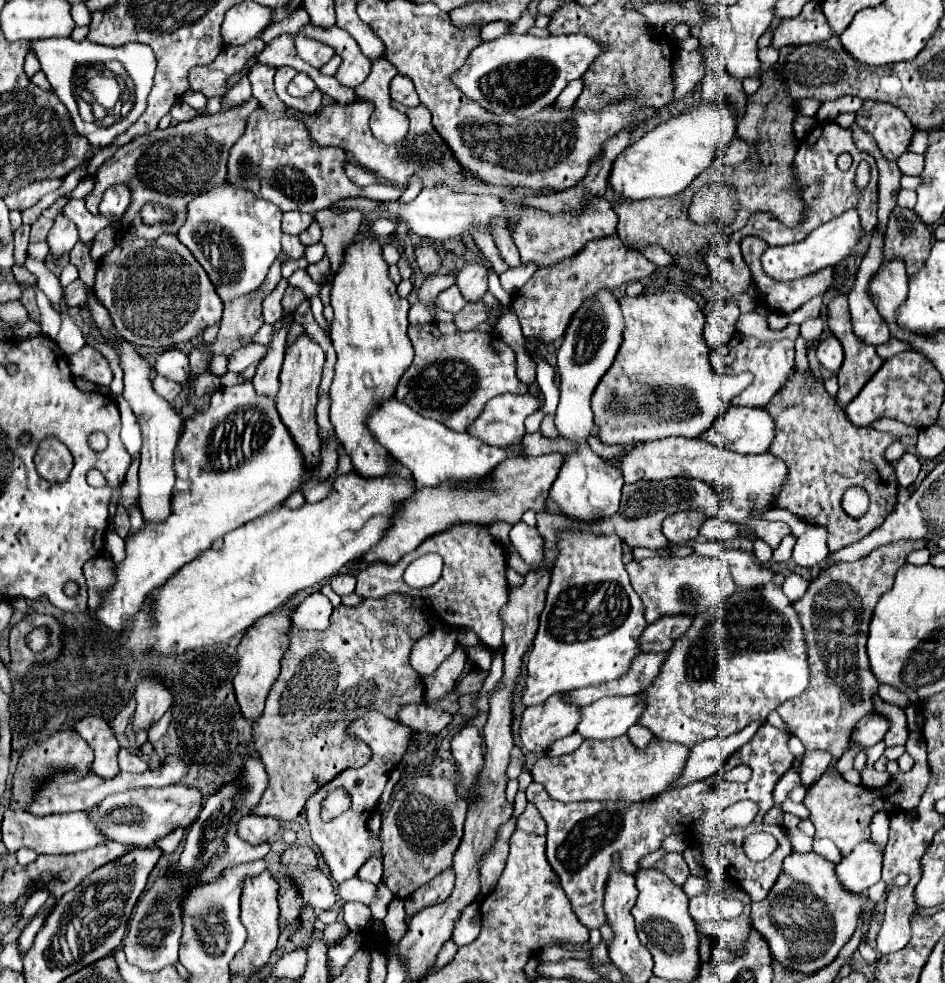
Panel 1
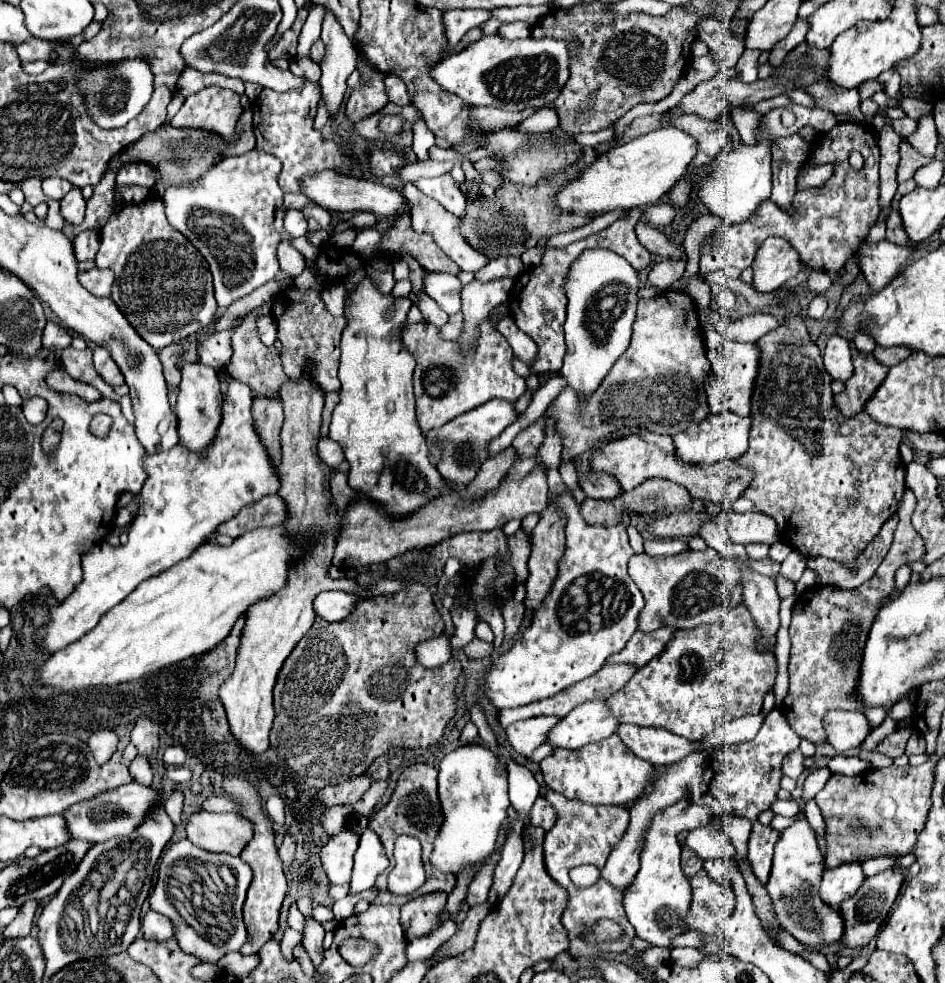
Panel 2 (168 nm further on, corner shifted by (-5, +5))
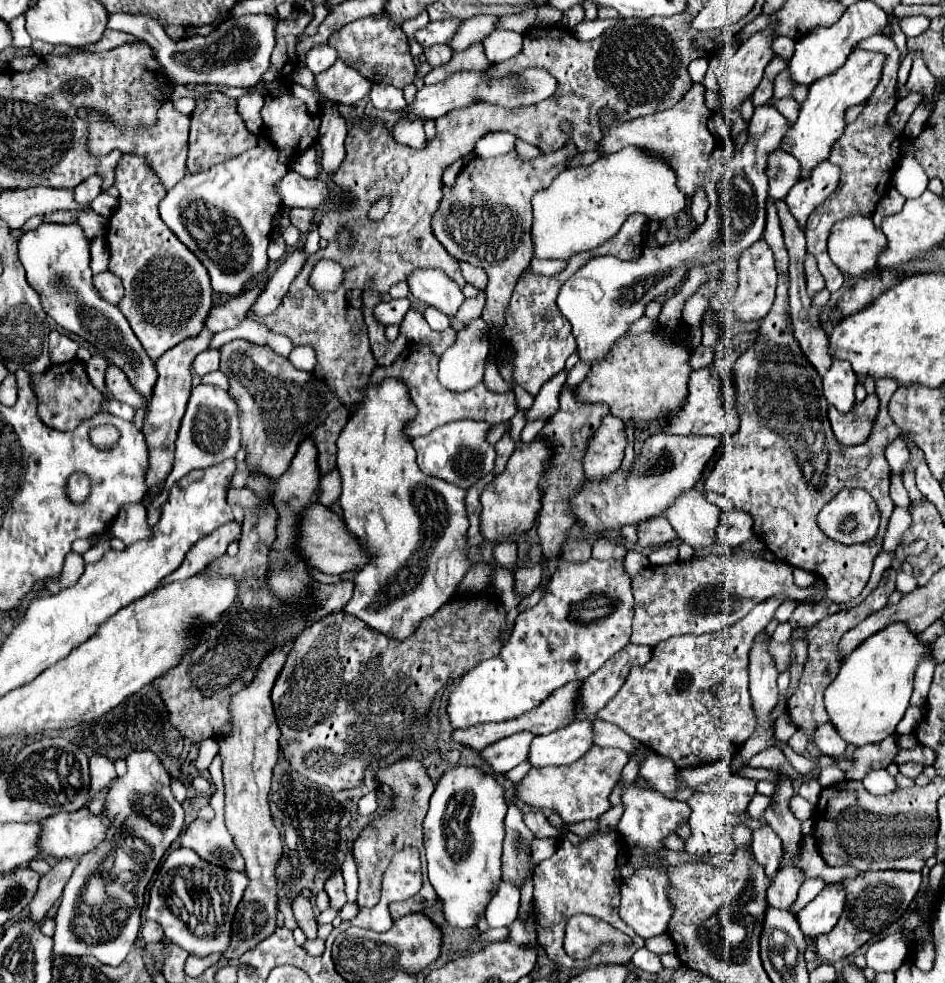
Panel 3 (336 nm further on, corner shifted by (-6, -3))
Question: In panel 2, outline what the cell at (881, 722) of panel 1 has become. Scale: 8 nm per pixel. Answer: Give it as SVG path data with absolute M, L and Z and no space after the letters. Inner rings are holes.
M827 711L823 717L823 727L829 743L837 751L849 751L863 743L869 733L869 723L863 713L857 711Z

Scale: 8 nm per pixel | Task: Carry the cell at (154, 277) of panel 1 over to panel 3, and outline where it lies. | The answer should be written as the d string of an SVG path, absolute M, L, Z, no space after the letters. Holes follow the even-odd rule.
M124 155L116 167L116 183L120 191L120 205L116 213L110 217L110 229L106 233L108 249L110 249L110 265L108 269L118 275L124 283L124 297L118 303L120 311L128 319L132 331L140 339L142 347L150 355L152 361L156 361L160 355L164 355L168 349L176 347L188 337L196 337L206 323L206 317L212 309L212 287L206 267L196 259L192 251L180 239L164 227L164 221L158 215L158 203L164 199L166 191L160 187L158 177L152 173L148 163L142 157L136 155Z

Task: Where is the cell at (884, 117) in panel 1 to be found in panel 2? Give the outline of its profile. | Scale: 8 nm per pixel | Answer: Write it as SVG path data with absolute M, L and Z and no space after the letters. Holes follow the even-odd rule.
M903 117L903 119L893 121L893 129L897 131L897 135L907 137L907 135L911 135L917 129L917 121L915 119L909 119L909 117Z

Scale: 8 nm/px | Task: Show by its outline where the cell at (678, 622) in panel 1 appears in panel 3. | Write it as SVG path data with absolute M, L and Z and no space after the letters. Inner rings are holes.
M628 643L624 651L618 651L600 671L592 673L580 689L580 713L578 719L590 719L596 715L624 685L632 667L642 667L652 657L652 647Z

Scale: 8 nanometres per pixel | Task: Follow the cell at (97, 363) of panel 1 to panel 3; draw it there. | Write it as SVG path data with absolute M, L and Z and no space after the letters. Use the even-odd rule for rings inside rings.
M108 365L106 369L106 389L118 401L124 401L132 407L142 407L142 397L132 389L130 381L122 373L122 369L118 369L116 365Z

